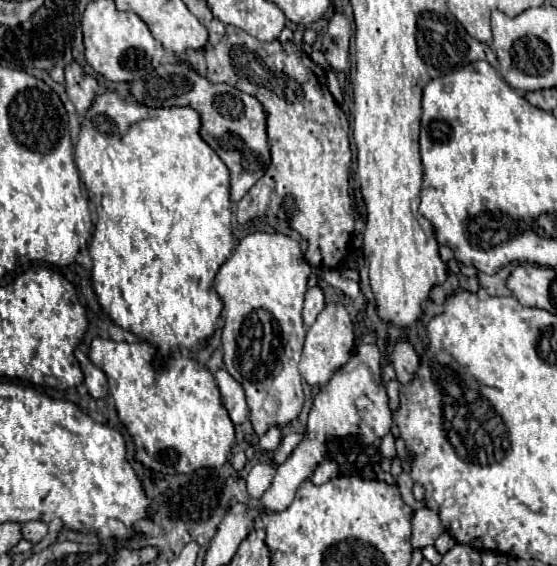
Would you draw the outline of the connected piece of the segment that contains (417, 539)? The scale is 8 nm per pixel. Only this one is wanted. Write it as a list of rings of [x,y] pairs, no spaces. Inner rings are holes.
[[[417,509],[413,513],[411,525],[413,525],[413,533],[411,533],[413,549],[423,549],[427,545],[433,545],[435,539],[443,533],[439,513],[431,509]]]

